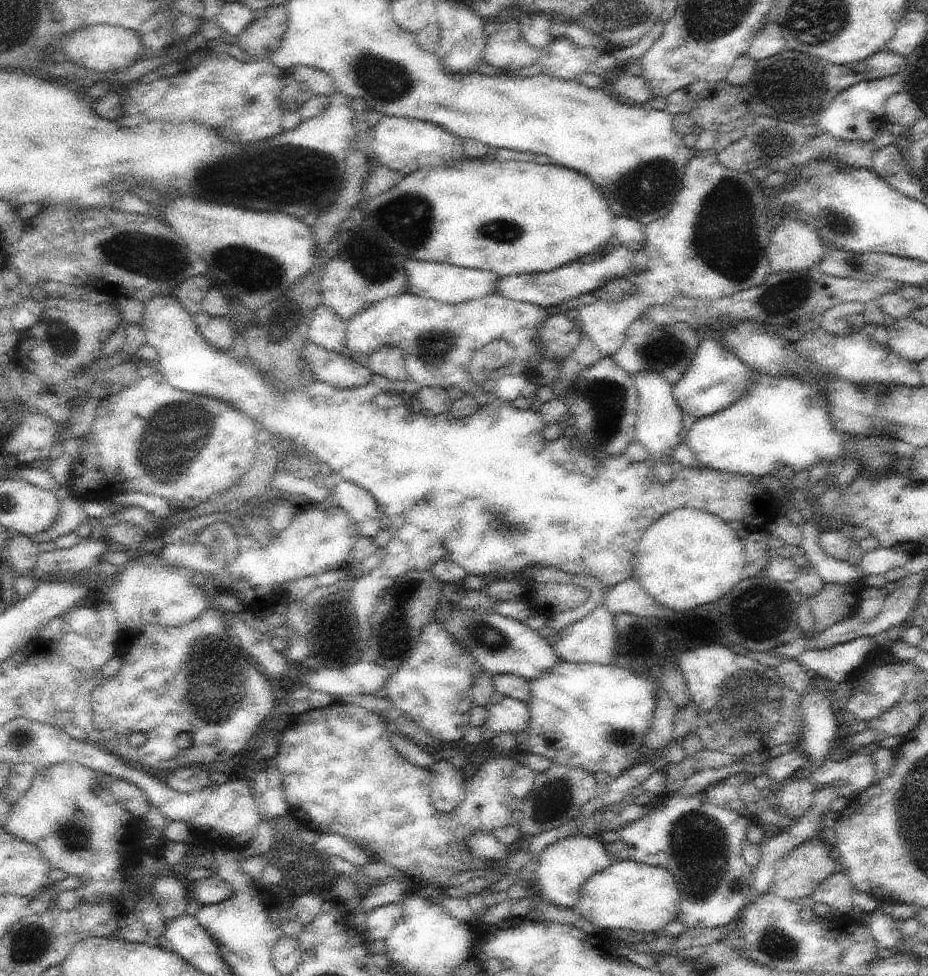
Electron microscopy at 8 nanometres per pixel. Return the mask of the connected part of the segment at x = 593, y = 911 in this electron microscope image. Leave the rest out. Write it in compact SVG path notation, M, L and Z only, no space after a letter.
M613 860L609 868L591 876L585 882L581 900L573 912L603 930L631 930L631 932L663 932L663 926L677 920L681 908L681 888L667 868L647 866L635 860Z

